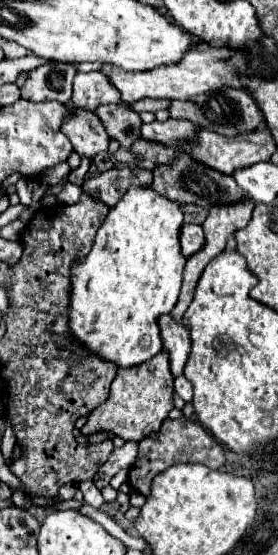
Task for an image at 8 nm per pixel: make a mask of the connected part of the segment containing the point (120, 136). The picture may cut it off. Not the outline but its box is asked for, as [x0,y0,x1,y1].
[95,103,141,163]

